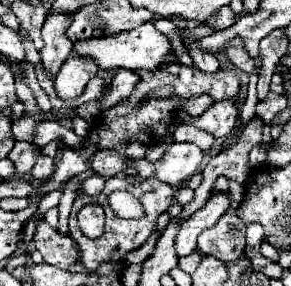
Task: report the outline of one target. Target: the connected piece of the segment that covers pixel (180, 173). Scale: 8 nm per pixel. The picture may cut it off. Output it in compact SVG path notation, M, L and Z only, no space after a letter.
M174 142L168 146L164 156L154 164L152 178L178 188L194 172L198 172L200 164L202 164L202 150L196 144Z

